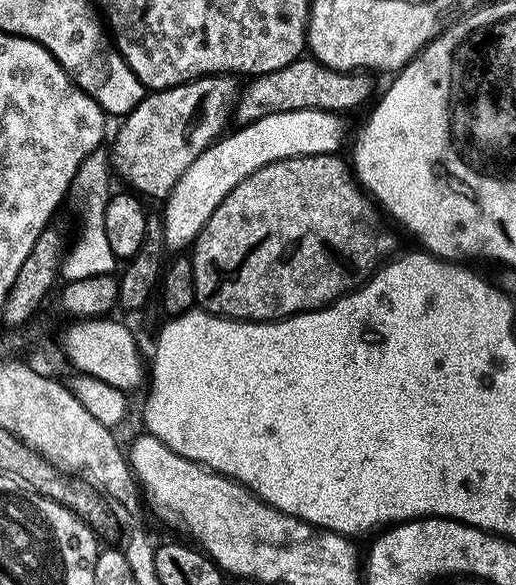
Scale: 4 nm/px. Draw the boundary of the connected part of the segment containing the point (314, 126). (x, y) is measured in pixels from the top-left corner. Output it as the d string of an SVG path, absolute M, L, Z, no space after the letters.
M318 110L283 112L242 125L242 130L215 142L198 157L164 203L166 251L188 251L196 243L203 228L207 228L211 216L215 216L219 204L223 204L223 200L227 200L227 196L231 196L231 192L235 192L235 188L239 188L243 180L255 176L255 172L292 158L340 155L341 145L345 142L345 121L340 114L328 114Z

